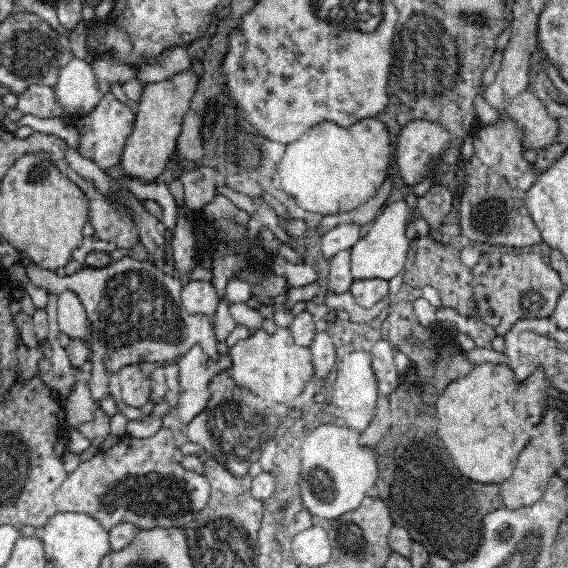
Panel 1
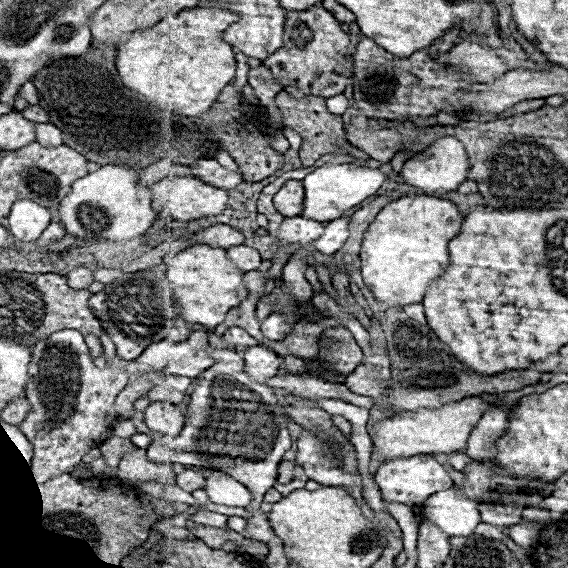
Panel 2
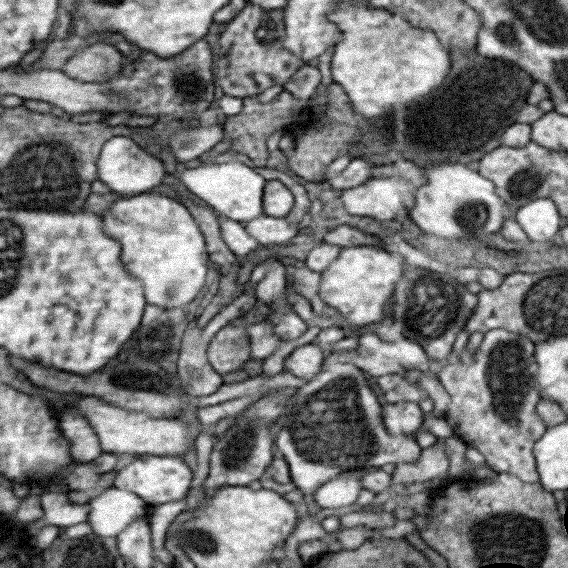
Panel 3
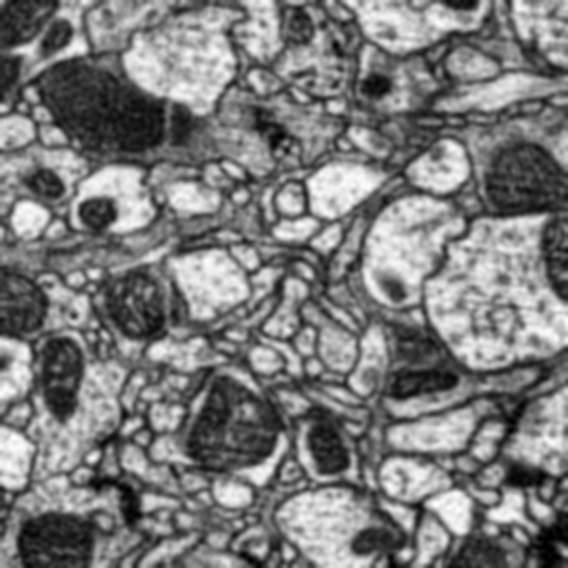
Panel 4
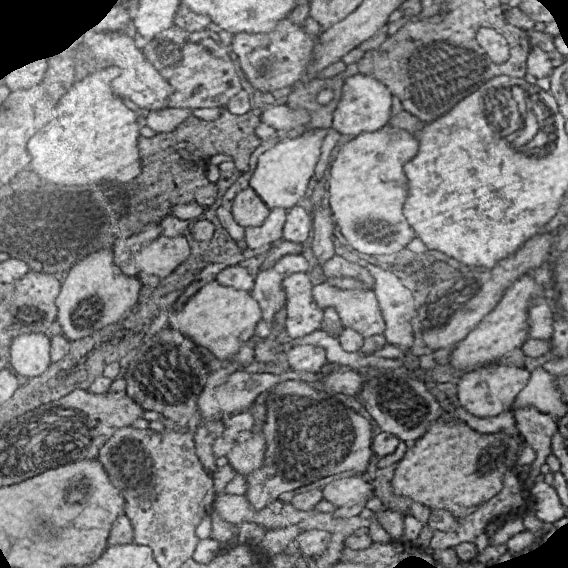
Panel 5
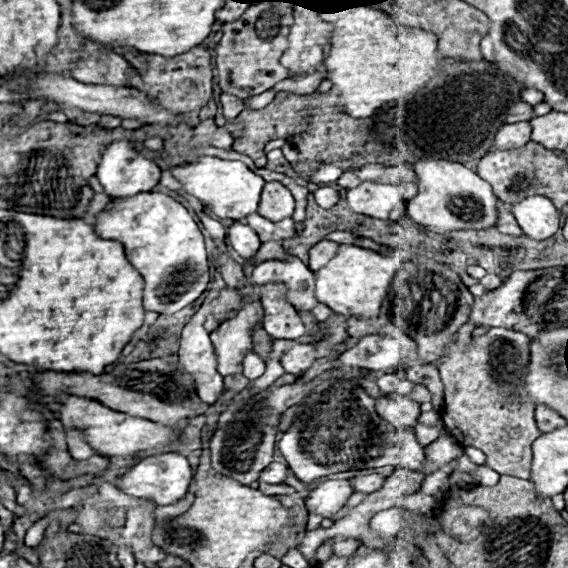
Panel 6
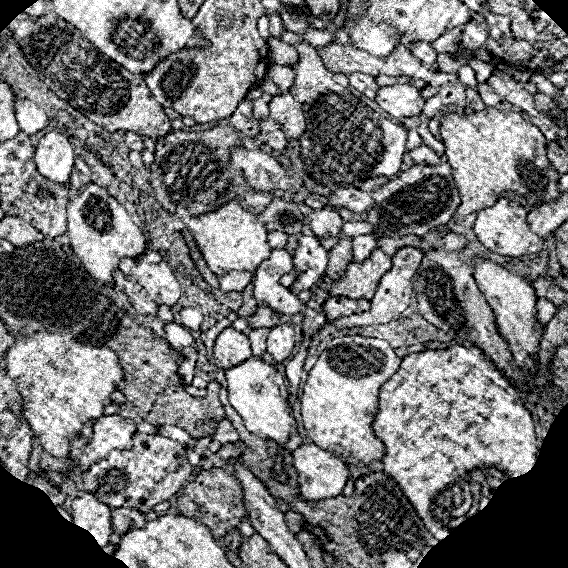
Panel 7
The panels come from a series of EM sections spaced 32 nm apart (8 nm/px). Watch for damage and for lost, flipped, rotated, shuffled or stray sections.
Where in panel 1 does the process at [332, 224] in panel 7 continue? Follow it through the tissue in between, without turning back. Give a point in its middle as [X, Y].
[200, 297]

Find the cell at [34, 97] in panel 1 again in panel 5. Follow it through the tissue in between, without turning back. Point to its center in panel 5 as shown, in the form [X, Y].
[538, 430]

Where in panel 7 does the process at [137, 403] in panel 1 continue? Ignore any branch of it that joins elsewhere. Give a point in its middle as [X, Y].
[287, 112]

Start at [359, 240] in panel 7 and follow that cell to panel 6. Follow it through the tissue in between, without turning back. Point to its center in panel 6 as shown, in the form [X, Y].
[253, 366]

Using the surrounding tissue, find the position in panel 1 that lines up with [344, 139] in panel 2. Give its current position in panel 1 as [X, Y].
[435, 244]

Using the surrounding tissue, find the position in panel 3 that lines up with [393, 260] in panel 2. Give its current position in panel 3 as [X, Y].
[174, 260]

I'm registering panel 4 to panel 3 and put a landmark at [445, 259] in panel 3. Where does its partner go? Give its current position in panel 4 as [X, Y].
[122, 259]

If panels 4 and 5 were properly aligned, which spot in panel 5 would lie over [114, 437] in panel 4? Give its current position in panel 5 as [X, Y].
[213, 501]

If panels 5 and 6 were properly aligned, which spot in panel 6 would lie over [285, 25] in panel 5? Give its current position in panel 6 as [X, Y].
[153, 60]

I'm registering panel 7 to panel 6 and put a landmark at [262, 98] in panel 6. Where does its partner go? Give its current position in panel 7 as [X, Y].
[168, 432]

